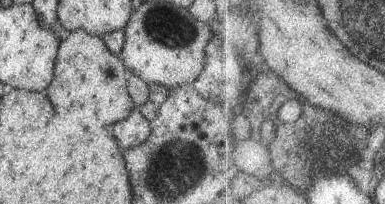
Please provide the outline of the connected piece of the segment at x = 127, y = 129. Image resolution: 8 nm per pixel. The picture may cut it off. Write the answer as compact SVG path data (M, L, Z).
M134 108L124 120L114 124L112 134L118 140L120 148L126 150L126 148L132 148L132 146L146 142L146 139L150 136L150 131L149 120L144 118L139 108Z

